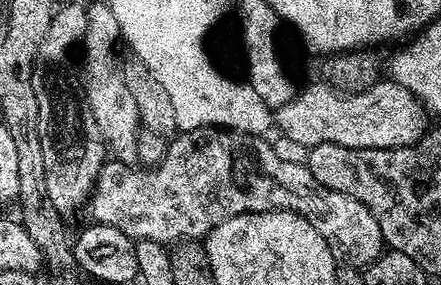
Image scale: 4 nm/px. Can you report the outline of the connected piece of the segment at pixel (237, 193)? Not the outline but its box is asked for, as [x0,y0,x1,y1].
[90,129,386,269]

